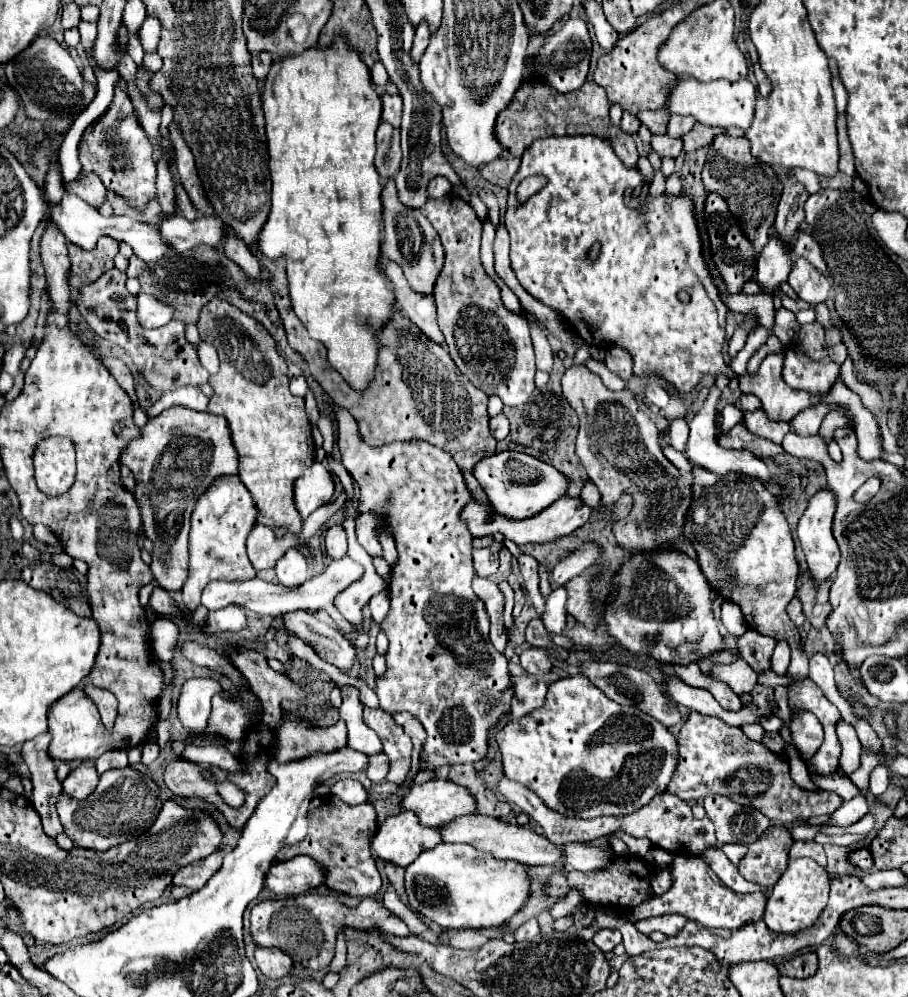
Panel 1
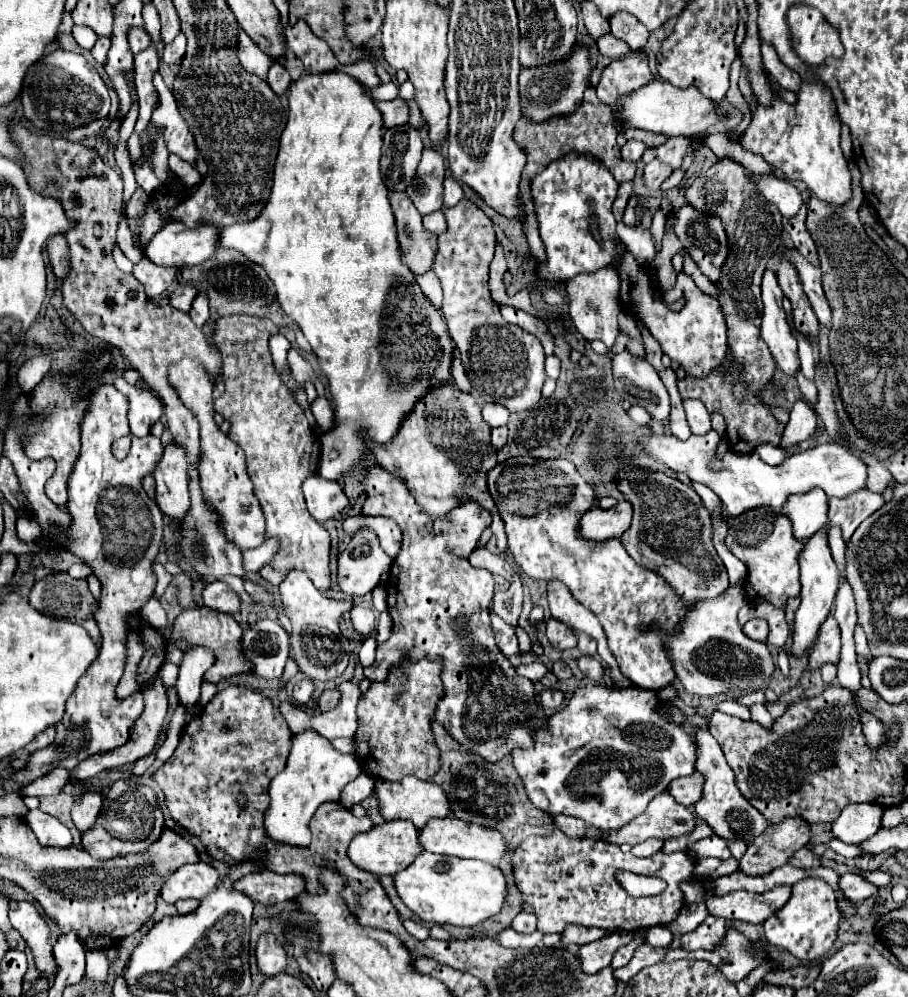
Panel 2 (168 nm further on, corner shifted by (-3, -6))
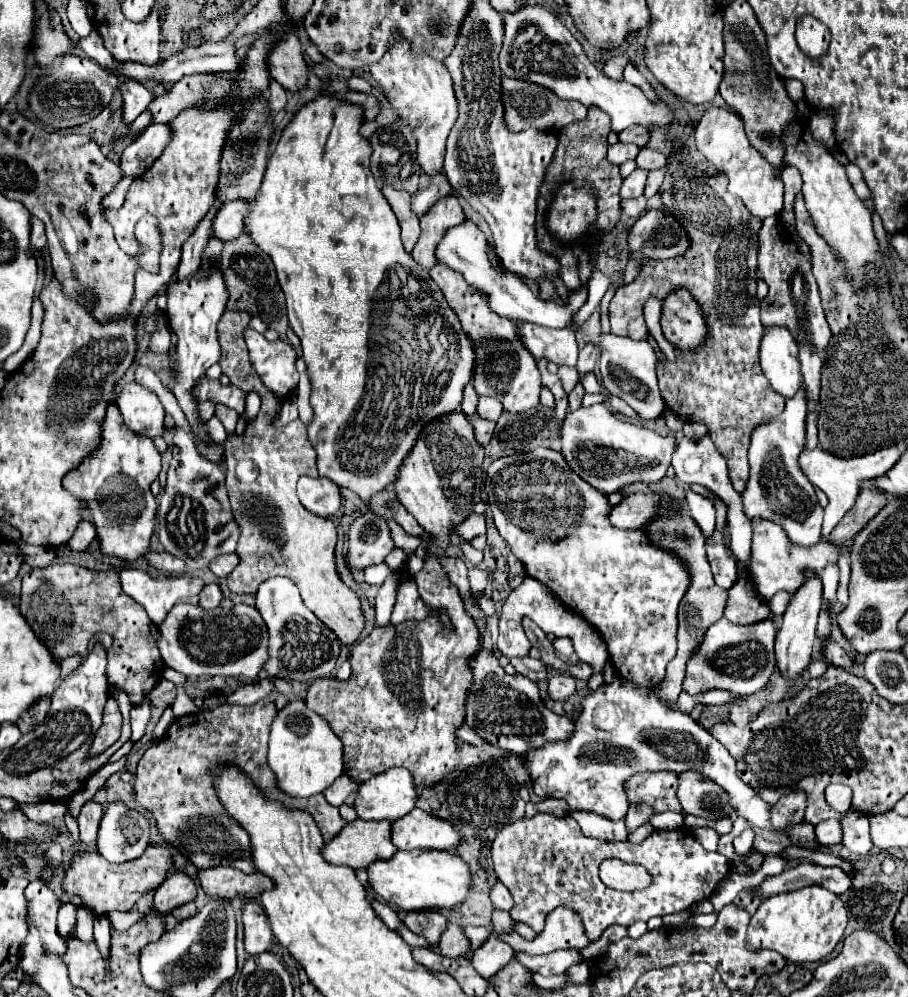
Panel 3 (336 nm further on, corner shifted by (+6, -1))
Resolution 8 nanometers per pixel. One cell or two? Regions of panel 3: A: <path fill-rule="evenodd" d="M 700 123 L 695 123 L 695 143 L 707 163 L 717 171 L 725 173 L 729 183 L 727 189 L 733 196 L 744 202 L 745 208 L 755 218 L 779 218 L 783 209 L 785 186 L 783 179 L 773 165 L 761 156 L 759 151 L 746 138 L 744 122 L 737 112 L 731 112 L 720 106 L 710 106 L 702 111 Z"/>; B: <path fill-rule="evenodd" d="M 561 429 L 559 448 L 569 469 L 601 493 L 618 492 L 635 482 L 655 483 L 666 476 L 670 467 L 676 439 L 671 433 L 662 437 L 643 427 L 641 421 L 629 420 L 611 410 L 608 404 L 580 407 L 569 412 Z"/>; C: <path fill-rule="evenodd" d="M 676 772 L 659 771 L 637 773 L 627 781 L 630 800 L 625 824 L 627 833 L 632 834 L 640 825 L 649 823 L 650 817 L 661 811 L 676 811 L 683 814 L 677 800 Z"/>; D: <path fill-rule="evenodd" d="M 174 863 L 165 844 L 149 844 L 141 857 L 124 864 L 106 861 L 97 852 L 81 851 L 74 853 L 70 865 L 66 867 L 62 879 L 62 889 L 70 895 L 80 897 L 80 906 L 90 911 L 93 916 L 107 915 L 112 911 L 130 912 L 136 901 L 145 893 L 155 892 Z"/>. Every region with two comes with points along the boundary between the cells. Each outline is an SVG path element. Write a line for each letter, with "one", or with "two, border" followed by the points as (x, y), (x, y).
A: one
B: one
C: two, border (631, 804), (642, 801), (649, 803), (659, 811)
D: one

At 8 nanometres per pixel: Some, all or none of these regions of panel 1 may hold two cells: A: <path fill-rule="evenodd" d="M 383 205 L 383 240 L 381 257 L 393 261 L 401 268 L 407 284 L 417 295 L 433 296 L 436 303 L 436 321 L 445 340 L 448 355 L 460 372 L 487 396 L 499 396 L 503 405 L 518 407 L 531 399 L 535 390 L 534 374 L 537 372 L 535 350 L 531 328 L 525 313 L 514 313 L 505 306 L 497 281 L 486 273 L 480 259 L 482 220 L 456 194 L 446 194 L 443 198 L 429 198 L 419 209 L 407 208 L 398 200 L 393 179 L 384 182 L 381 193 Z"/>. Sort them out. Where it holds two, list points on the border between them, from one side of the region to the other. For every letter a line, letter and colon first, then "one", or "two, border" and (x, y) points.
A: two, border (419, 209), (437, 233), (444, 252), (442, 269), (433, 285), (433, 295)

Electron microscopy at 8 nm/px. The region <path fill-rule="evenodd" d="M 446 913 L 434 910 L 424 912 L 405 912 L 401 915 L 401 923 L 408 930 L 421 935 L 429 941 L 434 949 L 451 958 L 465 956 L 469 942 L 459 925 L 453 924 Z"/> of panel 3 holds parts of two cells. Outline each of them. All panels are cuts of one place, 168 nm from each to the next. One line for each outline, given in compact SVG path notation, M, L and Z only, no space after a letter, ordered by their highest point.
M434 910L424 912L405 912L401 915L401 923L408 930L417 935L421 935L429 941L434 949L439 945L439 939L444 929L447 929L449 917L444 917L446 913Z
M448 920L447 929L444 929L440 936L437 951L444 956L458 958L465 956L467 948L469 948L469 942L465 938L462 928Z

